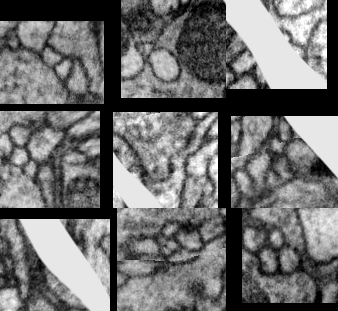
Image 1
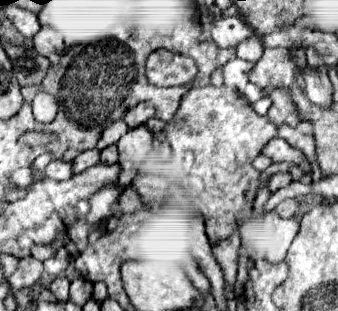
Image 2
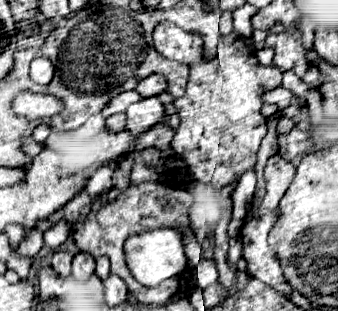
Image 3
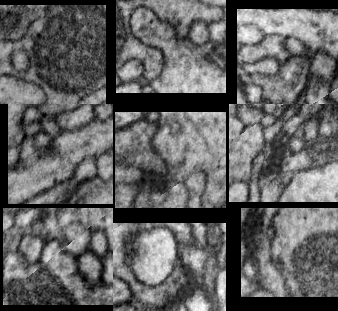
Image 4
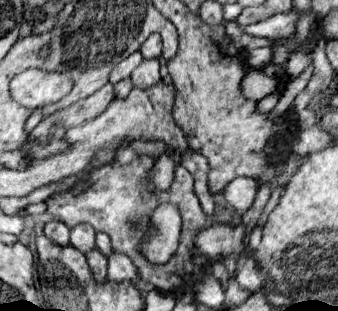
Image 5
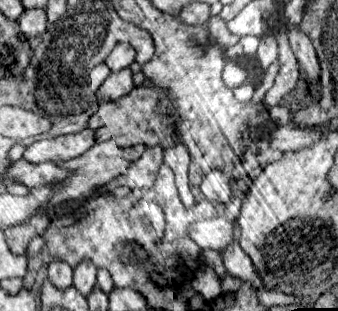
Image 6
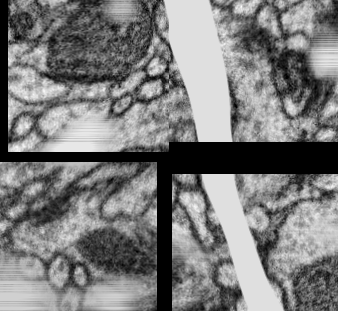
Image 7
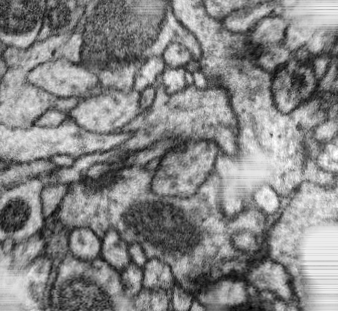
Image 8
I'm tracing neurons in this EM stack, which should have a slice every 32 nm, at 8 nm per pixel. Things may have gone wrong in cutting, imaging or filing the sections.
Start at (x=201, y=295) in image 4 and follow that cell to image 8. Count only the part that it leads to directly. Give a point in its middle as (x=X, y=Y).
(x=229, y=294)

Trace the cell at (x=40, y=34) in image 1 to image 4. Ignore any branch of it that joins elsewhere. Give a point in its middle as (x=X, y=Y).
(x=218, y=29)

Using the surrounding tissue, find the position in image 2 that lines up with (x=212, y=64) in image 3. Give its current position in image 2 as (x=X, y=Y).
(x=205, y=88)

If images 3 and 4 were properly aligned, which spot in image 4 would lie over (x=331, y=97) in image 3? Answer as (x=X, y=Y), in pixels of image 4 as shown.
(x=326, y=119)

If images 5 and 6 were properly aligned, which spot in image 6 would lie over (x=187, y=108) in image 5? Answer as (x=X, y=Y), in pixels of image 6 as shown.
(x=169, y=101)

